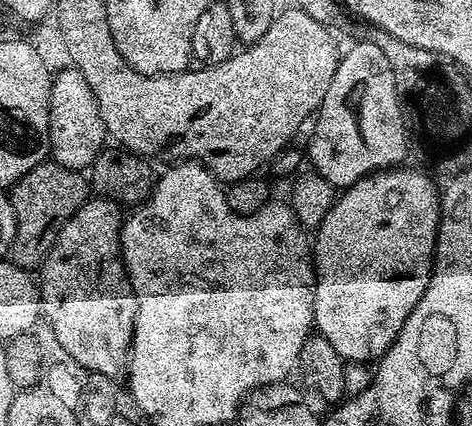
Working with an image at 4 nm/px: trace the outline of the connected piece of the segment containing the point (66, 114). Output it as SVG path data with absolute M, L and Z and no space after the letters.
M73 67L59 73L57 70L50 82L49 156L64 167L86 171L93 166L107 141L104 119L100 119L100 107L96 103L96 95L92 95L92 87L88 87L88 79Z

